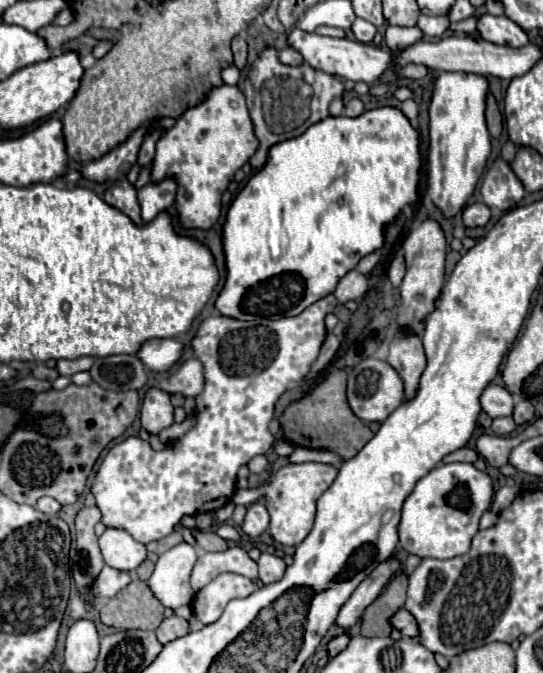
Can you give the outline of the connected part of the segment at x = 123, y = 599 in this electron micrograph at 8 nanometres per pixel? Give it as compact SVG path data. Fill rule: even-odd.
M132 579L120 593L116 593L116 597L108 599L100 607L100 621L120 631L126 629L156 631L162 619L164 605L140 579Z

